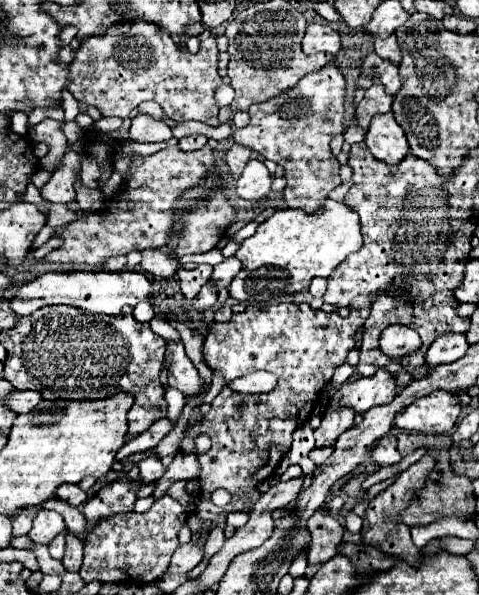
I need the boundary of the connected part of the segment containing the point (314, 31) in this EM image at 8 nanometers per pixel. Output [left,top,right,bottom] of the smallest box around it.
[301,24,341,54]

